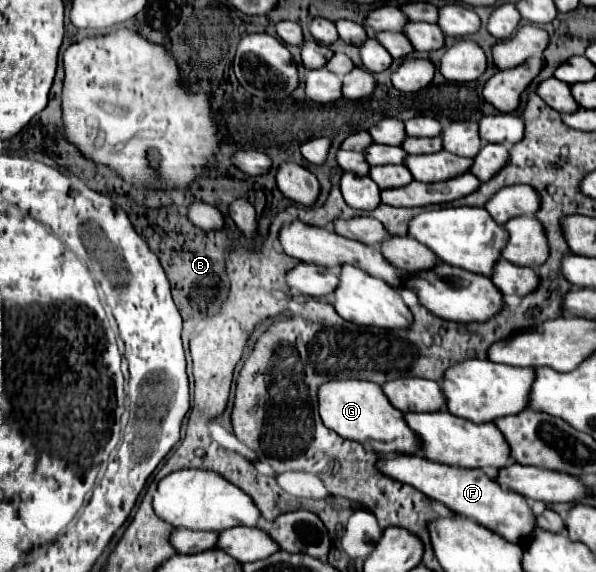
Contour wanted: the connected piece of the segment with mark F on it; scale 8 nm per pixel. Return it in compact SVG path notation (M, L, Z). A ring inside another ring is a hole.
M396 454L394 458L380 456L378 462L376 462L376 468L384 476L390 476L394 480L408 484L408 486L414 486L424 496L428 496L432 500L440 500L454 514L476 520L484 528L490 528L492 532L504 536L508 542L522 542L524 538L530 536L530 532L534 528L532 526L534 524L532 522L534 512L526 504L526 498L508 490L508 488L502 488L490 476L486 476L484 470L452 468L452 466L430 462L430 460L426 460L424 456L418 456L418 454Z

